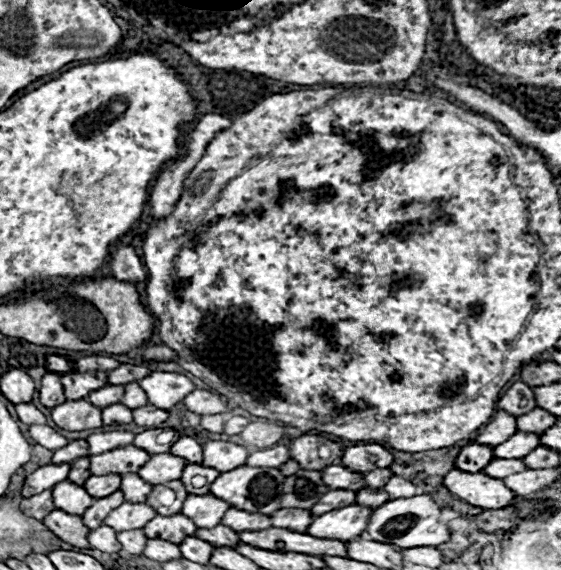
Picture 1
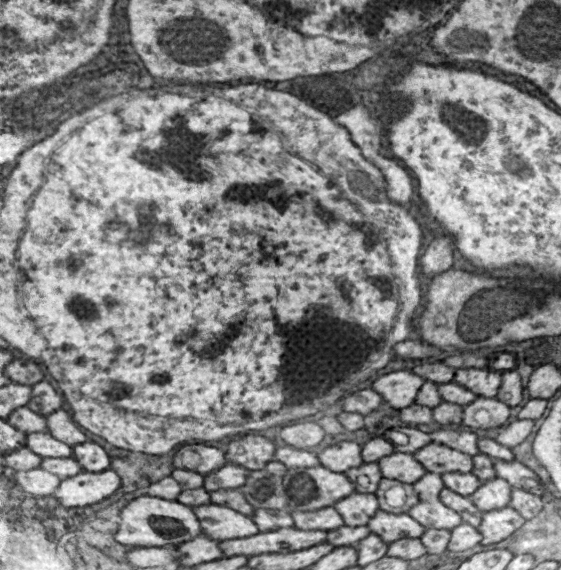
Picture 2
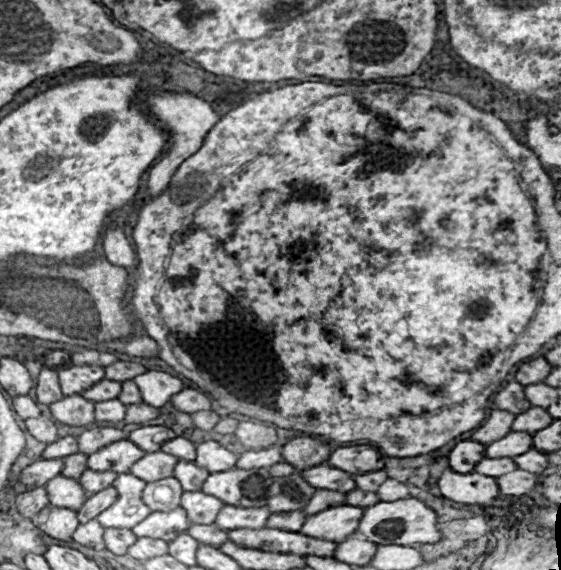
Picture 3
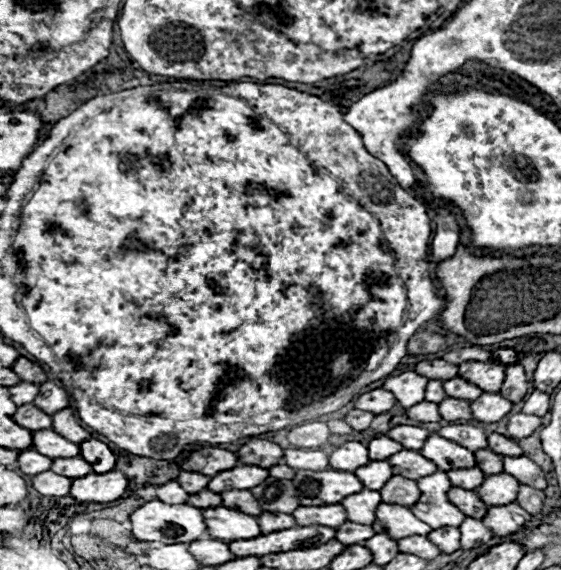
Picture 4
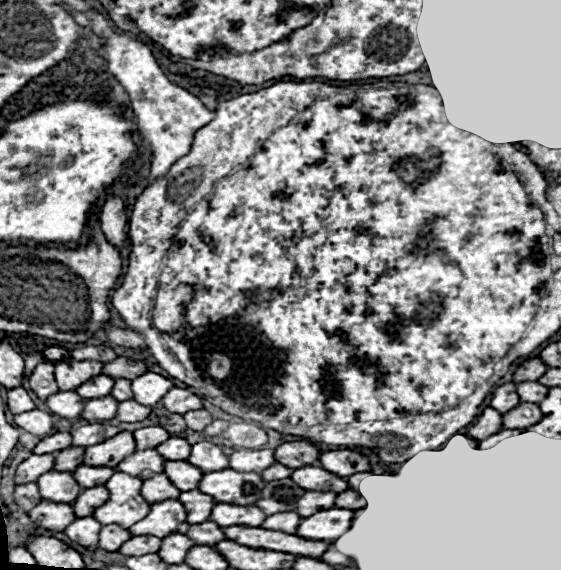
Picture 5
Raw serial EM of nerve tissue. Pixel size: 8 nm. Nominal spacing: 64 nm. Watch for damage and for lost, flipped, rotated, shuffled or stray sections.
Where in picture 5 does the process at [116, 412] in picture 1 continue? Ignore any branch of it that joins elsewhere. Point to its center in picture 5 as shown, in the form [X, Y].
[103, 409]

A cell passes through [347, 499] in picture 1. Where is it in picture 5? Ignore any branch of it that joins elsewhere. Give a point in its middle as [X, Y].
[308, 504]

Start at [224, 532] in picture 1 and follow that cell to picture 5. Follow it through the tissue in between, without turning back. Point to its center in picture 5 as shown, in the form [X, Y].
[208, 534]

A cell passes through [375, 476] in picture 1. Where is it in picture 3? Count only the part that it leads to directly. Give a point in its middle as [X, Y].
[371, 481]

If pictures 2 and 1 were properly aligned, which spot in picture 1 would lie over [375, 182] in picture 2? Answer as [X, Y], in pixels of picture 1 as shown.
[185, 182]

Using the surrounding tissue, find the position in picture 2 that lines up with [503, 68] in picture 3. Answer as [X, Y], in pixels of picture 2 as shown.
[57, 68]

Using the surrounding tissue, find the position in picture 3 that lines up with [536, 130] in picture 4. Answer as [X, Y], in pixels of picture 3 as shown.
[24, 130]

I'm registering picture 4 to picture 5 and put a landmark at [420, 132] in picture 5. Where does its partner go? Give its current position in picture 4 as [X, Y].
[140, 132]

